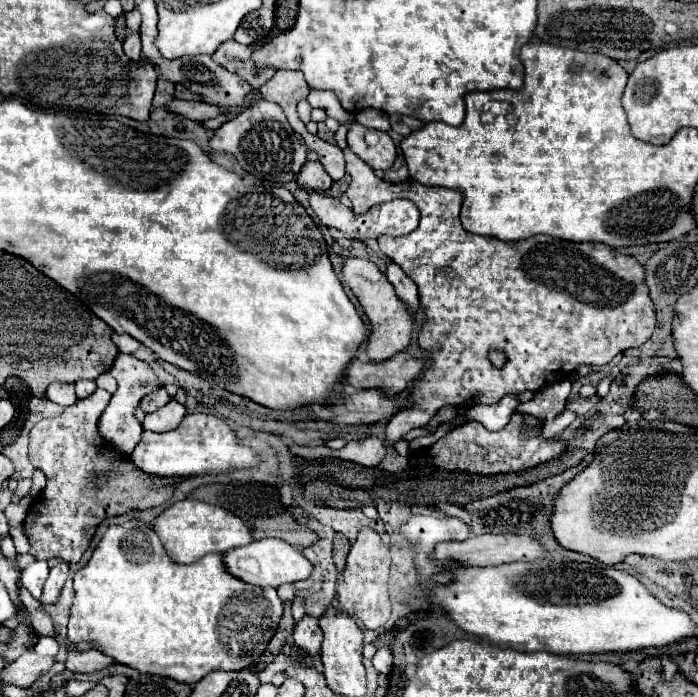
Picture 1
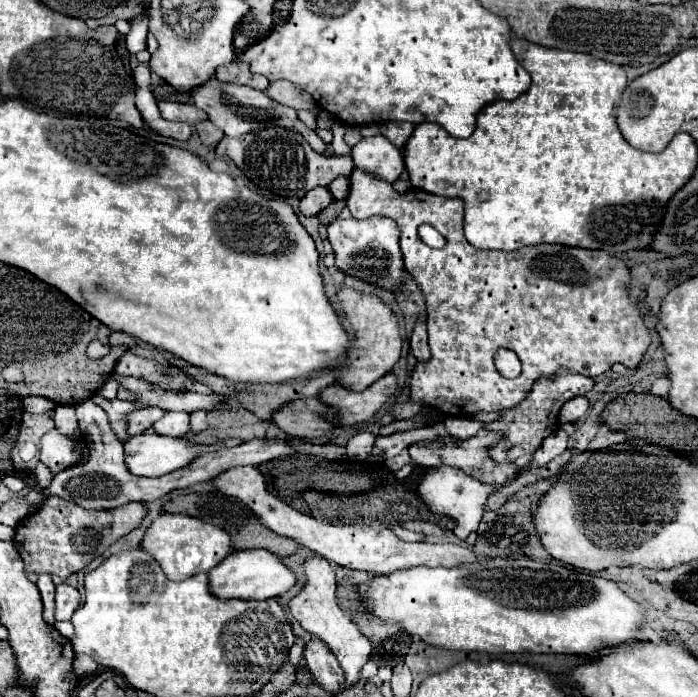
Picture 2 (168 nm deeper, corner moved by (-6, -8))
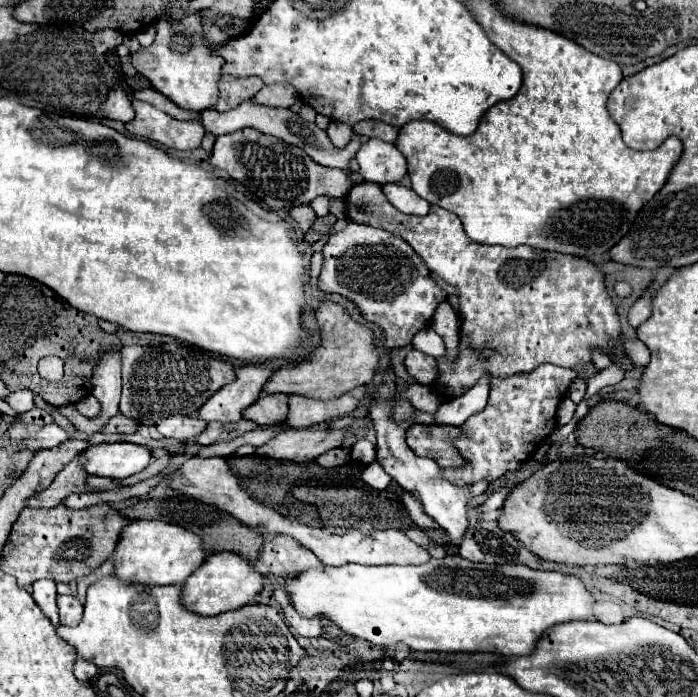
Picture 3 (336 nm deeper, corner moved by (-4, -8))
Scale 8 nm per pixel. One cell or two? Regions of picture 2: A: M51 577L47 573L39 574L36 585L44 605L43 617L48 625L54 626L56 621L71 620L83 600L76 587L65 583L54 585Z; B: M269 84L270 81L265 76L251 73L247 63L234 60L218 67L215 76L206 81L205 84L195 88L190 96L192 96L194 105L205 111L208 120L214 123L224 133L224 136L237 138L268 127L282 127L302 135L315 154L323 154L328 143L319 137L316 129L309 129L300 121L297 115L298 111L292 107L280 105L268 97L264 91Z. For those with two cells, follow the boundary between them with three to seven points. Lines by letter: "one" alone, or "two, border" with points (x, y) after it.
A: two, border (56, 585), (54, 595), (54, 617), (56, 620)
B: two, border (214, 77), (221, 82), (244, 84), (263, 92)

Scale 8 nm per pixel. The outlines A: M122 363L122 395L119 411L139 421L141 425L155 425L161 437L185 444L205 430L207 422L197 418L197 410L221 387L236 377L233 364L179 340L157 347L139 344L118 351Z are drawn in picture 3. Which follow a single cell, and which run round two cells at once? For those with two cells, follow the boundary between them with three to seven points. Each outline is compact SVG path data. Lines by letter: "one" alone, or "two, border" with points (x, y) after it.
A: two, border (194, 415), (173, 414), (163, 418), (155, 425)

